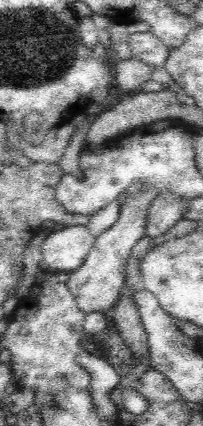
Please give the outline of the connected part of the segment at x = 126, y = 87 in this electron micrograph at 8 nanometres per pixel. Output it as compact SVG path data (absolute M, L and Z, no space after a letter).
M133 56L131 59L114 57L113 60L115 79L121 87L120 93L122 94L139 93L141 85L152 79L152 69L155 67L146 61L141 61L138 57Z

